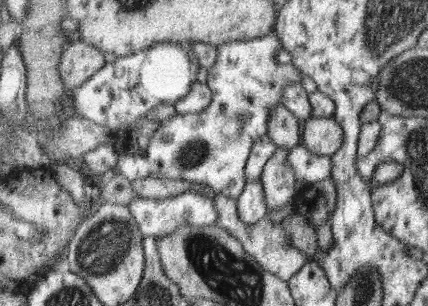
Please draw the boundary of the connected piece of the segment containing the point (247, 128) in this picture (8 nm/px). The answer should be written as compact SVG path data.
M276 30L259 38L243 41L224 42L216 46L216 59L208 69L207 85L211 89L212 99L205 110L198 113L178 115L161 123L151 137L147 153L140 155L121 155L114 169L129 181L141 180L147 176L167 178L167 180L185 180L191 184L204 184L211 187L216 195L237 200L247 180L245 170L248 156L251 155L253 143L268 132L268 122L272 106L280 104L285 84L301 82L302 74L296 73L289 66L283 66L274 59L275 52L282 48Z

